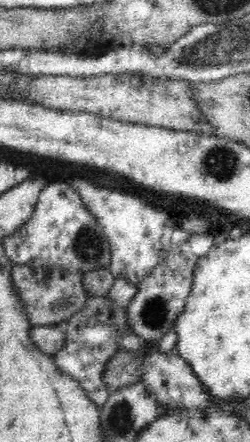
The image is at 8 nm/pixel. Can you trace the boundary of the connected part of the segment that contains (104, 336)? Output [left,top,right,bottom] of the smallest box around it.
[55,295,130,408]

